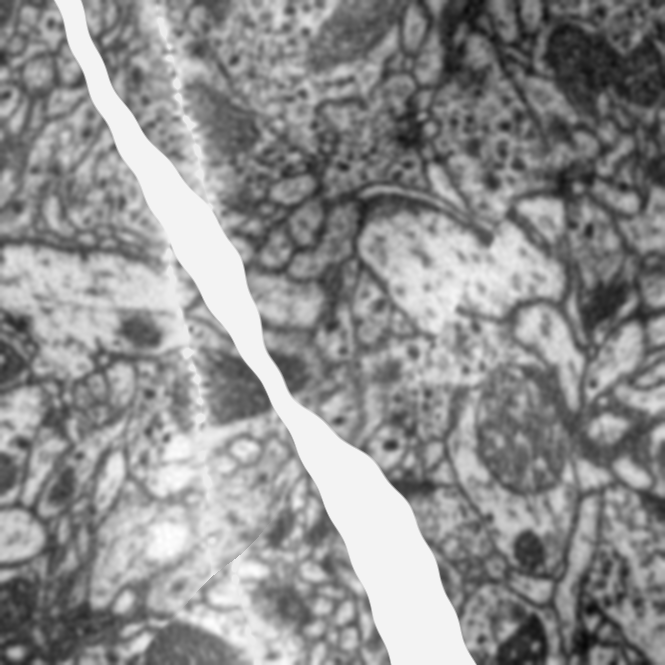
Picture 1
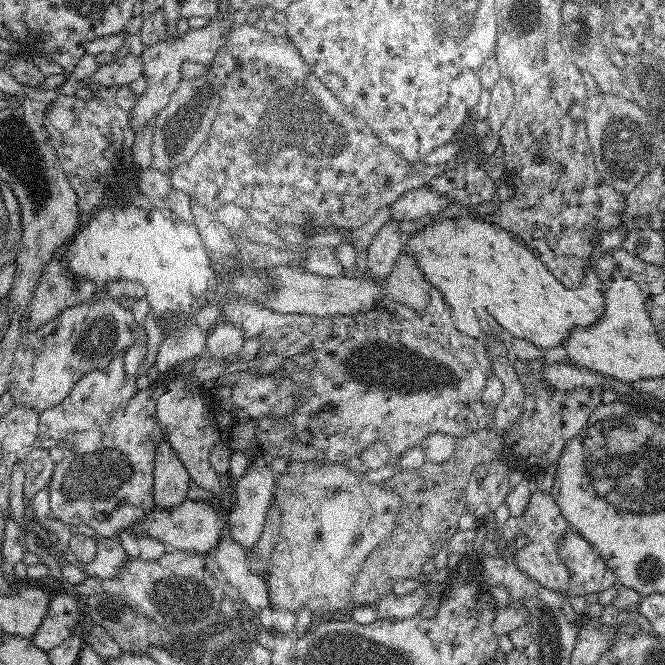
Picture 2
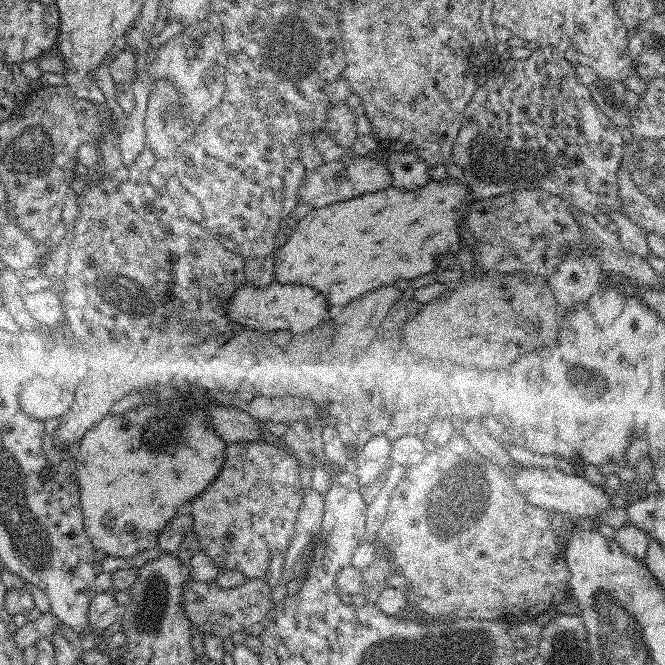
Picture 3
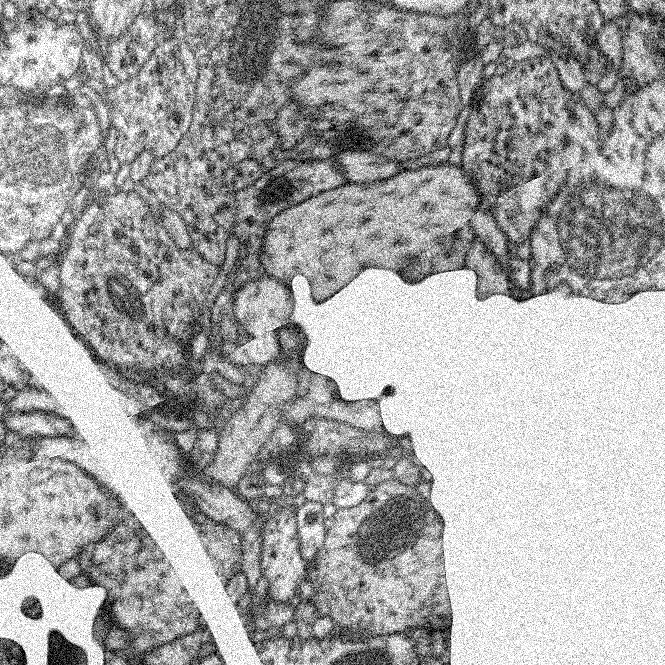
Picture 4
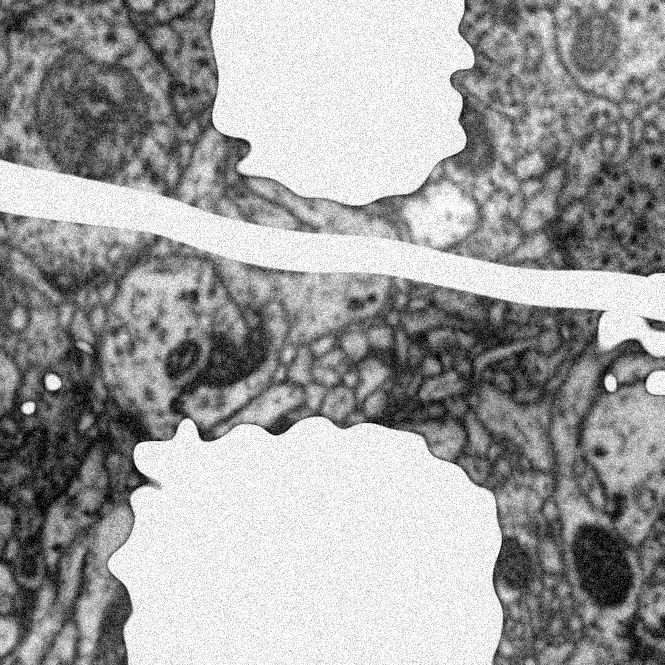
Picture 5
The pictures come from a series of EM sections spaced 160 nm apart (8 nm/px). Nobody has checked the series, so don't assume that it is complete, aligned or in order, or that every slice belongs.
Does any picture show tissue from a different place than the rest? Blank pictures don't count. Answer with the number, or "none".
none

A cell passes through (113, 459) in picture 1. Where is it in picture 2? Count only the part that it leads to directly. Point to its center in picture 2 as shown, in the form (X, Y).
(254, 493)

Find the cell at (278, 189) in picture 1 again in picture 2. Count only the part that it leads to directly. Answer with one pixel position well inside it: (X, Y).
(416, 203)

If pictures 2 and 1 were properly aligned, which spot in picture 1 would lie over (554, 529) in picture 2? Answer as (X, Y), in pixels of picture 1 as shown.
(453, 496)

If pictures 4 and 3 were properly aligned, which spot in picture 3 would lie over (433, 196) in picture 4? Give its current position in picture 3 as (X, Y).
(455, 199)

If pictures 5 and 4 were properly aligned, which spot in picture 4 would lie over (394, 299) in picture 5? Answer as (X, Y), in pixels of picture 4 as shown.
(310, 400)

